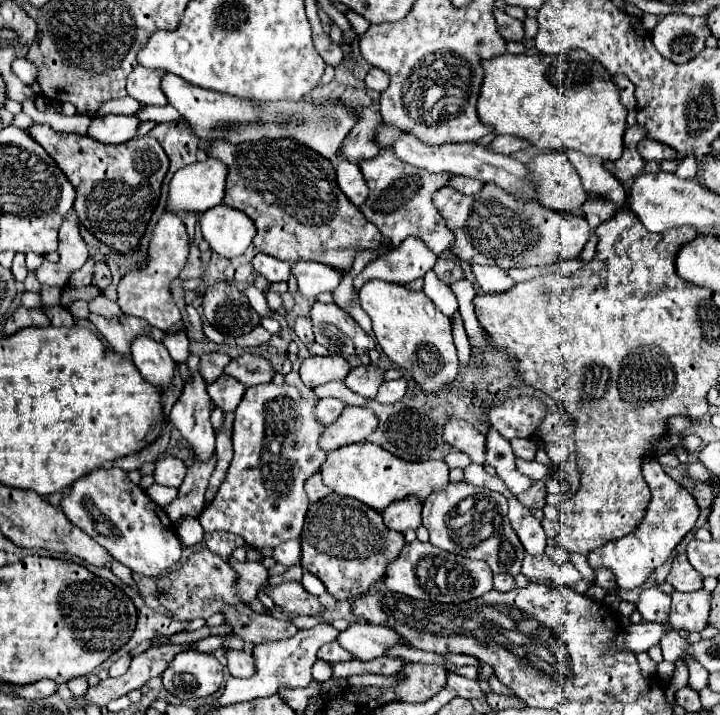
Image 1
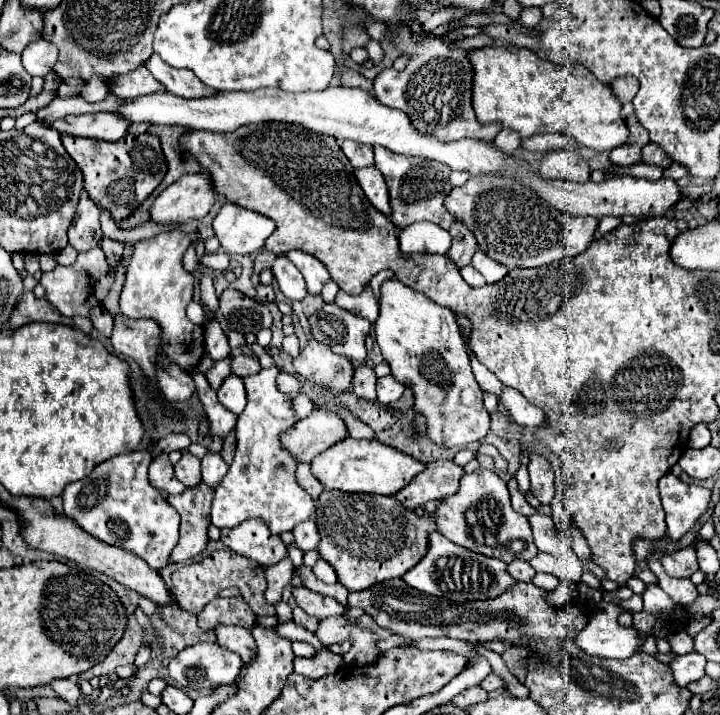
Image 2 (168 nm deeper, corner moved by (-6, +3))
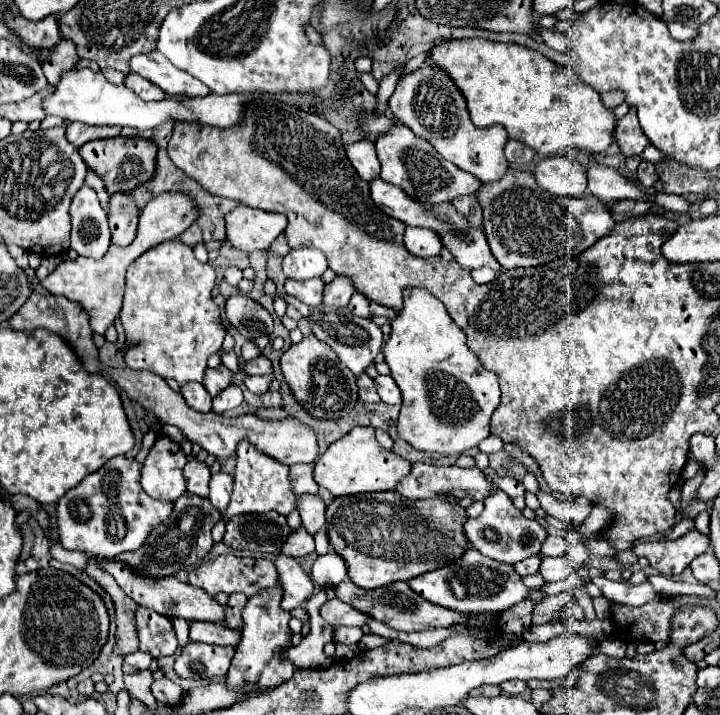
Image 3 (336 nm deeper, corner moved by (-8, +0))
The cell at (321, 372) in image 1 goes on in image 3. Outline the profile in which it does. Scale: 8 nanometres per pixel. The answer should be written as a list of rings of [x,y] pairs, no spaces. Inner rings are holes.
[[[306,335],[300,343],[290,345],[282,357],[280,367],[284,373],[284,381],[288,383],[290,391],[294,393],[296,401],[310,411],[316,419],[340,419],[348,415],[354,405],[358,403],[358,389],[356,389],[356,375],[340,363],[338,355],[324,345],[316,335]]]

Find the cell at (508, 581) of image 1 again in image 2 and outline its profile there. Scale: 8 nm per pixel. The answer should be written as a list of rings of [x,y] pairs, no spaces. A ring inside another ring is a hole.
[[[514,560],[508,564],[508,572],[516,582],[530,582],[534,578],[534,568],[524,560]]]

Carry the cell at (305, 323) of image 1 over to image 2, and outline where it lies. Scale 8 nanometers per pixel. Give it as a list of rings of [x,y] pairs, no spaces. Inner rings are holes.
[[[306,296],[304,300],[302,300],[302,310],[304,310],[304,316],[308,318],[310,314],[314,314],[316,310],[320,310],[324,306],[324,302],[322,302],[322,298],[320,296]]]

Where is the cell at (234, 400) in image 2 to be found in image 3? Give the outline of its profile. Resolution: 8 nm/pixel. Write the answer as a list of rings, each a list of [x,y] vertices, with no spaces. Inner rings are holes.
[[[230,385],[220,395],[214,397],[214,413],[224,413],[230,409],[236,409],[242,401],[244,401],[242,389],[236,385]]]

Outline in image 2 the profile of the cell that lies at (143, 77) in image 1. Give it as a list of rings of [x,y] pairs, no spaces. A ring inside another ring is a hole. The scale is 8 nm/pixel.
[[[146,66],[136,68],[134,72],[128,72],[124,76],[118,76],[112,80],[112,92],[120,98],[138,98],[154,92],[166,92],[158,80],[150,74]]]

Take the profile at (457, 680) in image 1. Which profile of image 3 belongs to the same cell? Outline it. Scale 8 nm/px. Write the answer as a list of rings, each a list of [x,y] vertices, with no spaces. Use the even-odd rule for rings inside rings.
[[[514,679],[514,681],[504,681],[500,687],[502,687],[502,695],[520,695],[528,685],[522,679]]]

